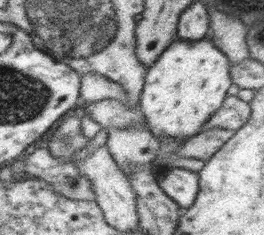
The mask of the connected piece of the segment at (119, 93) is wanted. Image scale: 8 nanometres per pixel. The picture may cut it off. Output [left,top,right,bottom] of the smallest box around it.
[80,73,128,104]

